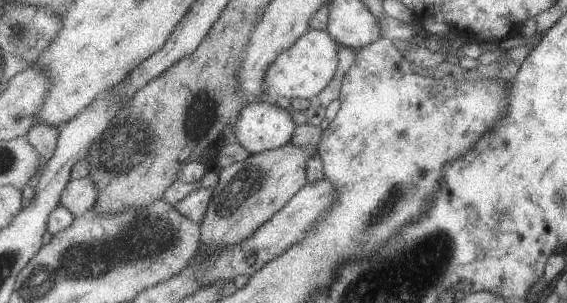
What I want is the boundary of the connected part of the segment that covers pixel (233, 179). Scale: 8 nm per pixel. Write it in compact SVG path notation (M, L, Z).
M291 142L279 146L277 149L259 152L258 154L249 154L241 162L233 162L224 167L219 173L217 186L213 188L212 203L206 210L206 216L201 223L201 241L198 245L198 252L201 256L213 254L215 250L223 246L233 246L247 236L251 236L263 222L266 222L276 214L285 204L307 183L305 166L309 162L309 156L315 152L312 146L297 146Z

